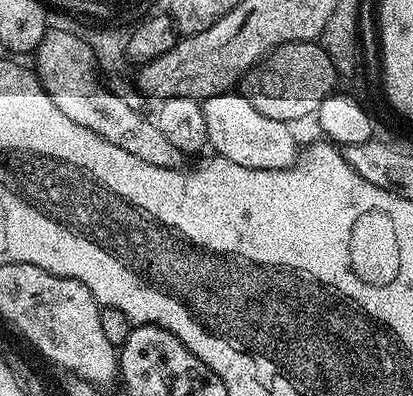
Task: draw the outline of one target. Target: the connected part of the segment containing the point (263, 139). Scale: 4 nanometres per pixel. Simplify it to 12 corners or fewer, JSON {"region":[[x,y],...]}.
{"region":[[239,91],[202,103],[211,151],[254,170],[291,168],[296,136]]}

